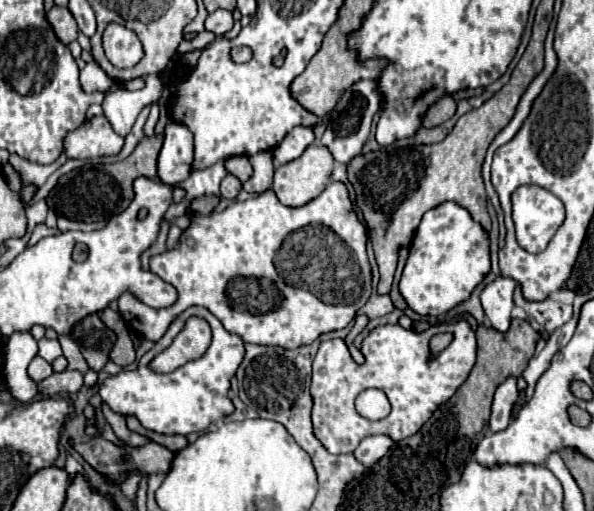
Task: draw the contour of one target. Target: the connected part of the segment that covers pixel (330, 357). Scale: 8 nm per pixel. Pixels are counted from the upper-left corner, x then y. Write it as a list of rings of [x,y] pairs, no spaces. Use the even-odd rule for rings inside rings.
[[[464,319],[454,321],[454,323],[438,323],[438,325],[432,325],[430,329],[422,331],[422,333],[416,333],[412,329],[404,329],[400,325],[380,325],[364,337],[360,351],[366,357],[364,365],[354,363],[344,339],[330,339],[330,341],[324,341],[320,345],[320,349],[314,357],[312,383],[310,383],[310,395],[312,395],[312,401],[314,401],[312,425],[314,425],[314,435],[318,437],[318,441],[330,453],[352,453],[358,447],[358,443],[368,435],[388,435],[394,443],[398,443],[398,441],[418,433],[420,427],[432,417],[432,413],[444,401],[448,401],[456,393],[456,389],[466,381],[466,377],[468,377],[468,373],[470,373],[470,369],[474,367],[474,361],[476,361],[476,337],[474,337],[470,323],[464,321]],[[446,331],[454,333],[454,341],[442,353],[438,353],[436,357],[430,357],[430,347],[428,347],[430,335],[446,333]],[[370,387],[384,391],[390,405],[392,405],[392,411],[384,421],[368,421],[368,419],[364,419],[362,415],[356,413],[354,399],[358,397],[360,391],[370,389]]]

